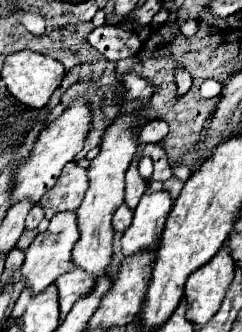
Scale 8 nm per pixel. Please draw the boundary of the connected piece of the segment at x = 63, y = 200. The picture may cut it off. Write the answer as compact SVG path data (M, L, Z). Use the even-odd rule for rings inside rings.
M74 161L66 163L56 185L44 193L44 197L38 201L40 207L44 205L44 213L48 219L60 211L76 211L80 207L80 201L88 189L88 177L86 169L78 167Z

